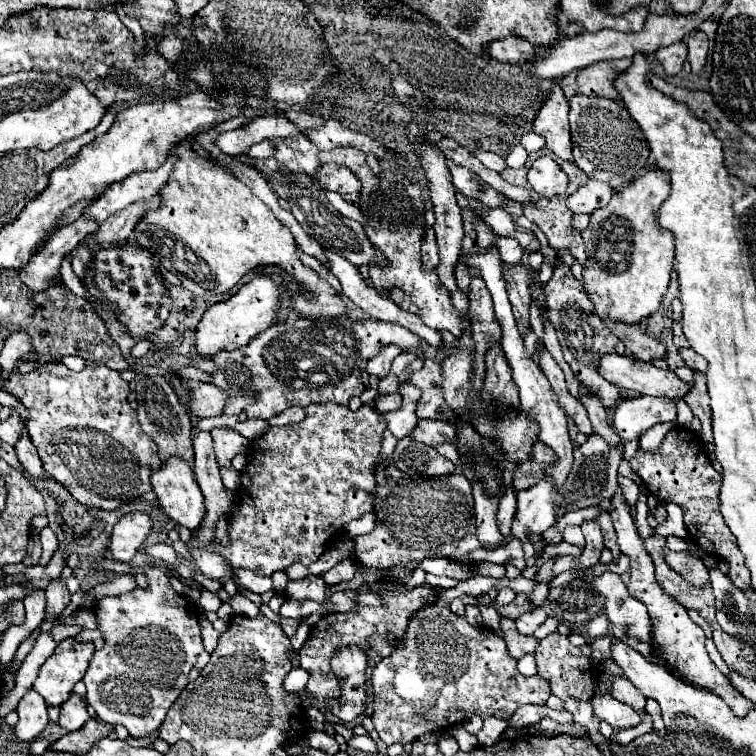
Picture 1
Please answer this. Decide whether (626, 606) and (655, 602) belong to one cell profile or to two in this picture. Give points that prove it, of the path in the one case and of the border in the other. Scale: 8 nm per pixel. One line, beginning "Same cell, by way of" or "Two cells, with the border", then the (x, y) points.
Two cells, with the border (626, 583), (628, 592), (645, 604), (645, 609), (647, 609), (648, 616), (652, 621), (652, 644), (654, 645), (655, 658)

